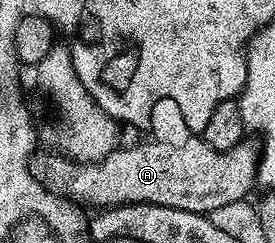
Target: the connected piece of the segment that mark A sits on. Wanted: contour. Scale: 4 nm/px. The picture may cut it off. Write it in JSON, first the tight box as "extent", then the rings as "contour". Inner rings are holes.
{"extent":[36,99,259,213],"contour":[[[169,99],[153,102],[147,130],[153,134],[153,139],[135,144],[130,151],[116,149],[100,163],[76,163],[61,153],[38,154],[36,170],[50,191],[68,197],[77,205],[90,203],[93,209],[123,203],[154,203],[210,213],[244,200],[248,191],[255,187],[259,151],[249,141],[242,141],[230,151],[211,149],[200,134],[187,130],[179,105]]]}

